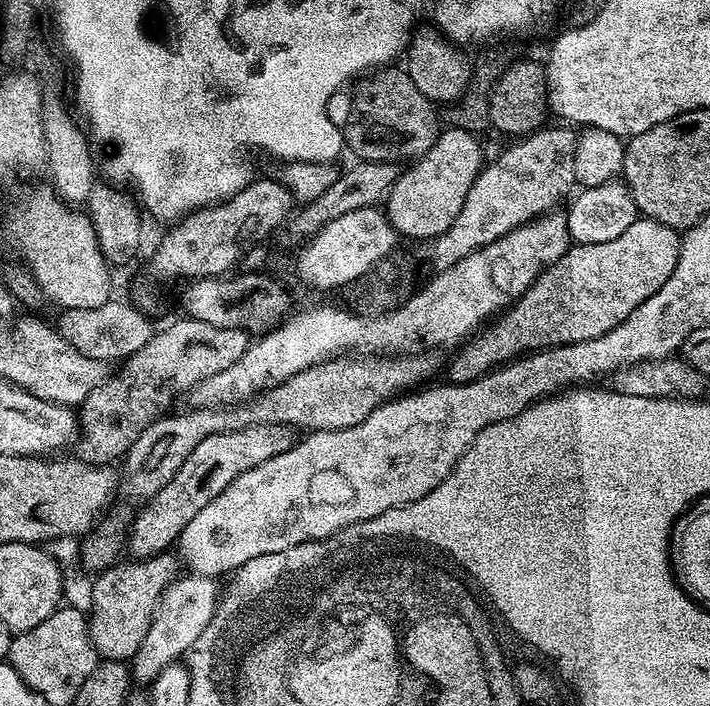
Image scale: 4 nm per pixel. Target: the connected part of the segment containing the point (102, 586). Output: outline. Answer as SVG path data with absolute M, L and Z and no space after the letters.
M171 551L159 552L157 556L151 556L149 560L137 560L135 558L126 560L117 562L110 568L105 568L93 579L96 581L92 584L92 612L87 613L88 633L90 634L90 642L96 648L97 657L103 658L105 661L128 662L132 660L136 651L142 646L146 632L150 630L151 620L154 618L160 595L164 592L164 588L176 580L178 576L178 572L176 572L178 560Z

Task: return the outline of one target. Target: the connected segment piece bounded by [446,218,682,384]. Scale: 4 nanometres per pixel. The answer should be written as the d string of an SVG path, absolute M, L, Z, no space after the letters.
M639 218L610 242L573 243L566 255L544 269L507 310L483 329L484 333L473 335L455 349L456 357L446 364L447 379L454 384L469 384L493 368L541 348L586 342L614 330L626 314L638 310L674 274L681 239L677 229Z

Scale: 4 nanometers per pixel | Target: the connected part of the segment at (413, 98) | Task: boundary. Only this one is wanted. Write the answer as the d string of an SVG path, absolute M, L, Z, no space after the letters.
M388 66L365 75L356 86L356 97L352 100L352 112L356 117L352 120L352 129L346 132L349 153L352 151L361 161L399 165L400 160L419 160L434 146L442 131L437 105L410 82L407 71L400 69L399 72L396 66Z

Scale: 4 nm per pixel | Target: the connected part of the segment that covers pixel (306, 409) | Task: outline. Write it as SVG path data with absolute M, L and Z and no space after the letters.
M421 350L406 356L333 356L323 364L286 378L243 406L198 408L188 410L185 416L163 415L146 426L146 430L142 430L140 437L129 446L126 453L128 465L124 472L122 468L123 491L125 488L130 495L141 496L144 502L151 500L166 482L170 482L170 478L174 478L182 462L190 458L194 446L215 432L233 432L257 424L290 424L318 432L358 426L374 409L428 382L423 380L430 379L439 368L441 371L442 360L440 364L436 355L435 351Z

